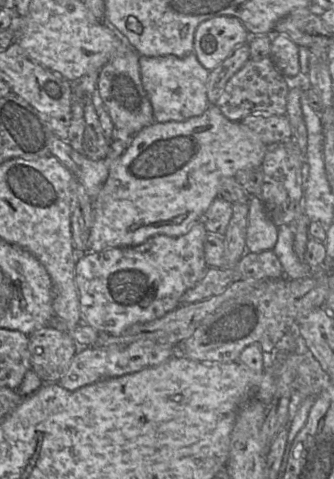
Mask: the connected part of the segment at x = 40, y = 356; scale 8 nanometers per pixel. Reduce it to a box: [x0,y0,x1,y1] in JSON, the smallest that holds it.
[28,326,80,383]

